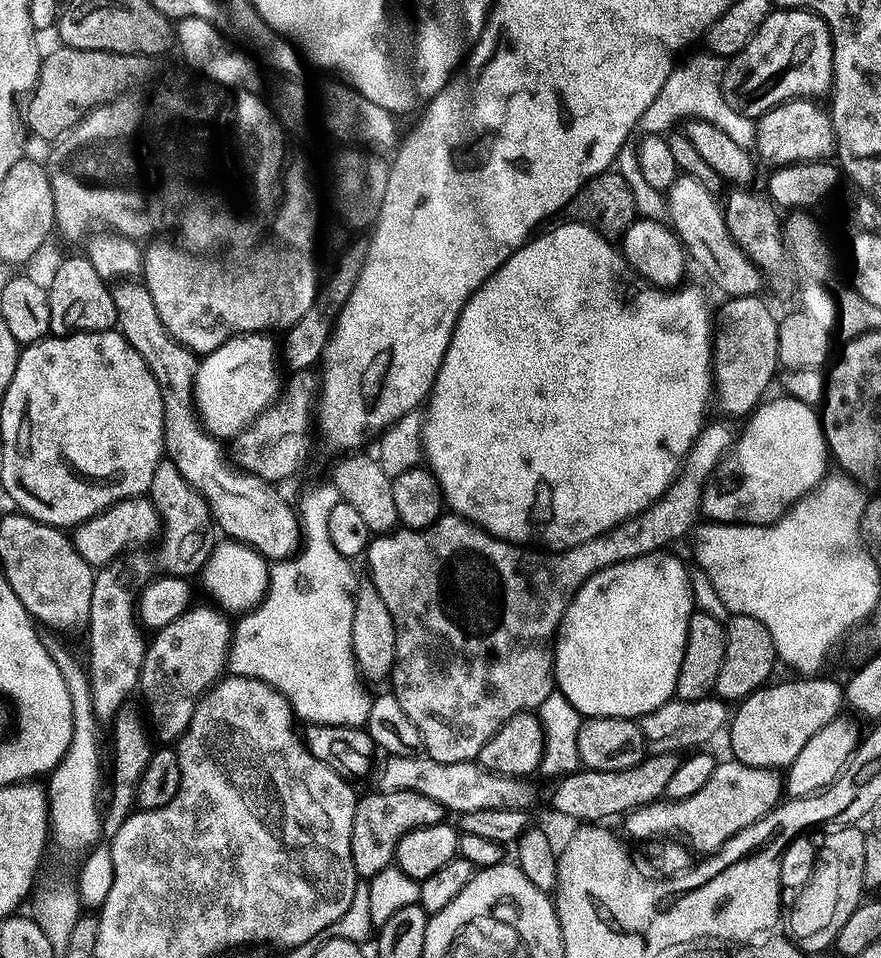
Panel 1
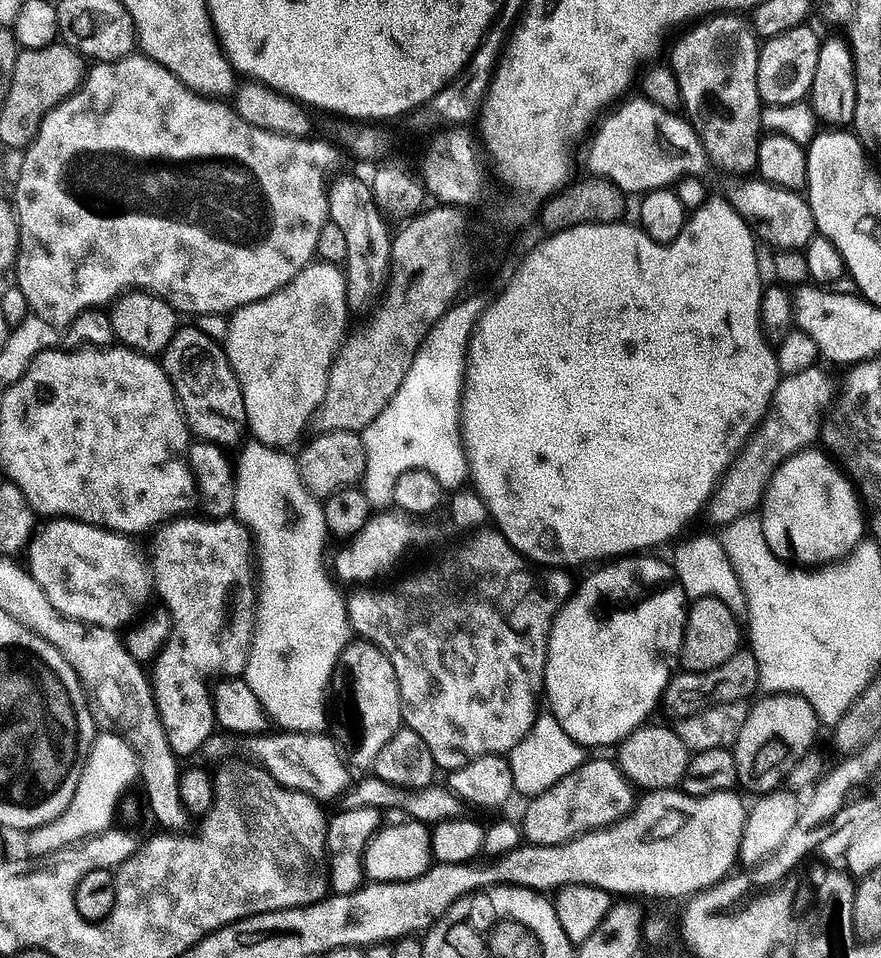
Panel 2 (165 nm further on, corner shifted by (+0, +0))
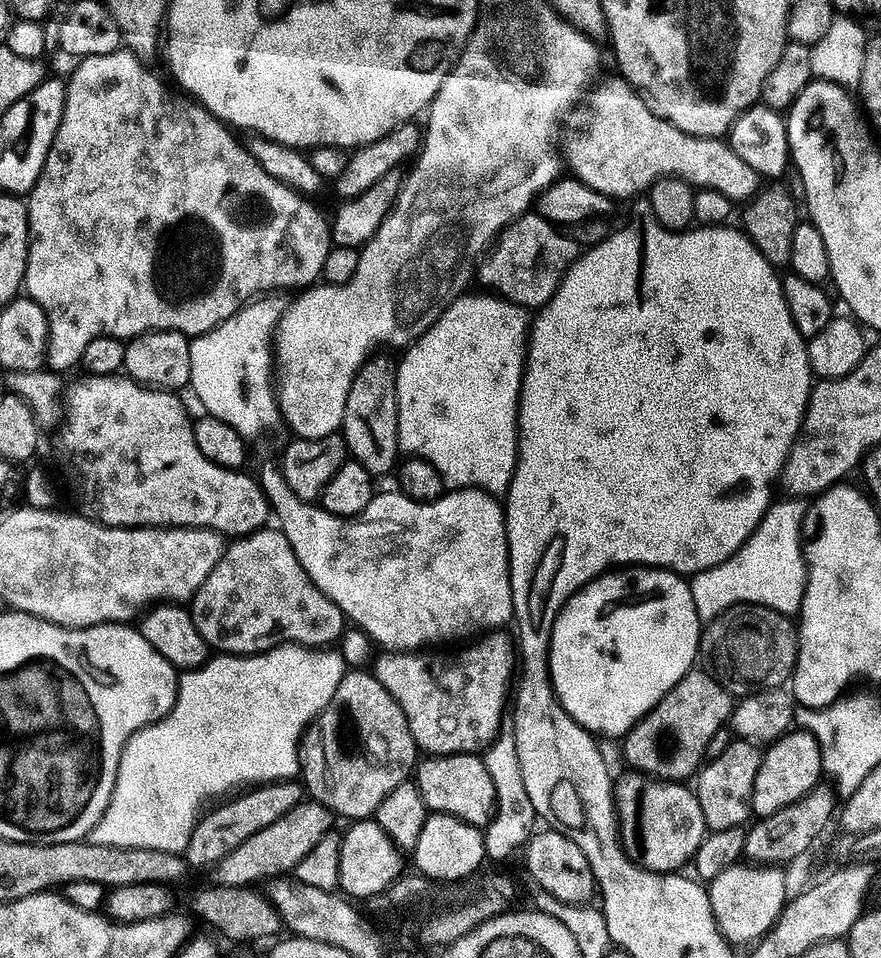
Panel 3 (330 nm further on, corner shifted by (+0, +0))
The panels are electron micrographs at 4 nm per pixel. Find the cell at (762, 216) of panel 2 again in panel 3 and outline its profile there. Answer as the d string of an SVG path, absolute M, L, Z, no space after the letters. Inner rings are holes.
M615 78L605 84L597 83L587 97L588 129L585 132L576 132L568 141L563 141L562 156L572 167L571 175L582 181L586 186L598 190L598 194L611 196L613 201L628 200L639 192L647 193L653 184L669 178L685 180L693 189L704 192L716 191L733 202L747 202L760 191L762 178L738 154L734 154L731 143L723 139L707 140L686 134L678 130L668 120L663 120L656 113L656 109L648 103L641 93L637 92L627 80Z

